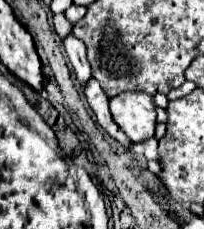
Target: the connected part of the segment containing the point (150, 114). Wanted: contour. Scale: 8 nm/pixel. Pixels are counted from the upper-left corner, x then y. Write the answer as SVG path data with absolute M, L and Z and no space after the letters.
M122 92L110 98L110 112L132 142L144 142L154 136L156 110L150 94Z

